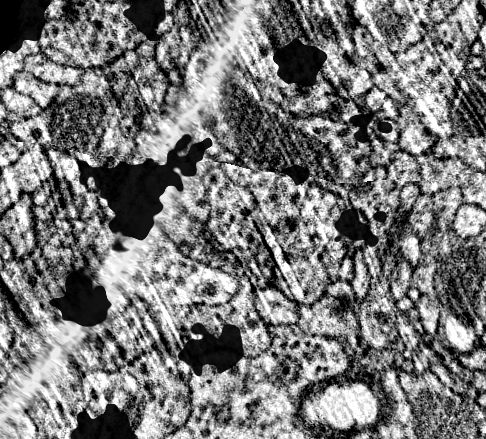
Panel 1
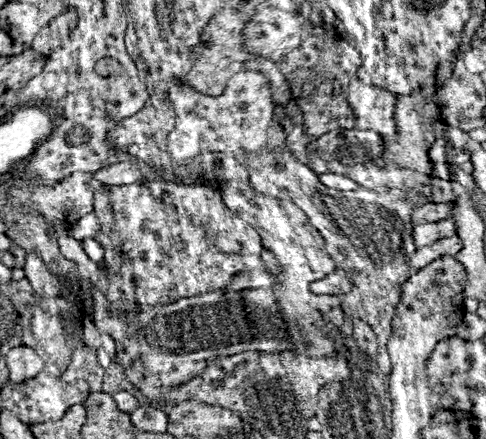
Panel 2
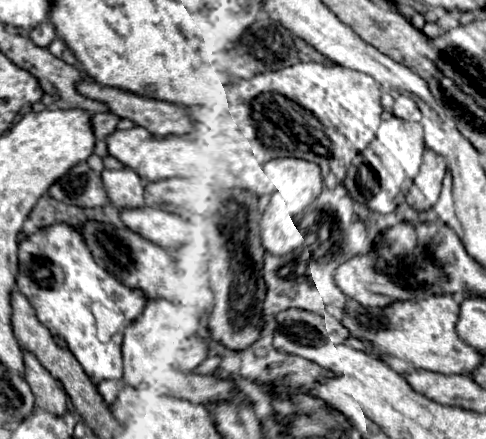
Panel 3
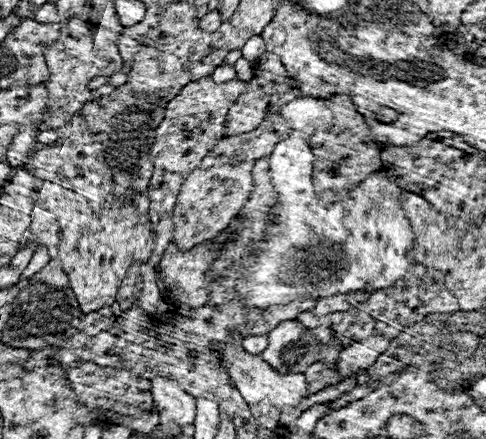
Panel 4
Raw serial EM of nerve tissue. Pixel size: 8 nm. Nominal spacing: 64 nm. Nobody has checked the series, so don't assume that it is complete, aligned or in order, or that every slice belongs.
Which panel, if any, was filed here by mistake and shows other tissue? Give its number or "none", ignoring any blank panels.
3

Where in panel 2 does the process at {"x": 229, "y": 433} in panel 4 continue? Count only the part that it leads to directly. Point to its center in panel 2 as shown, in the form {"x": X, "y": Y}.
{"x": 427, "y": 213}

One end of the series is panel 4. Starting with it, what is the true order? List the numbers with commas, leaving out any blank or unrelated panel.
4, 1, 2

